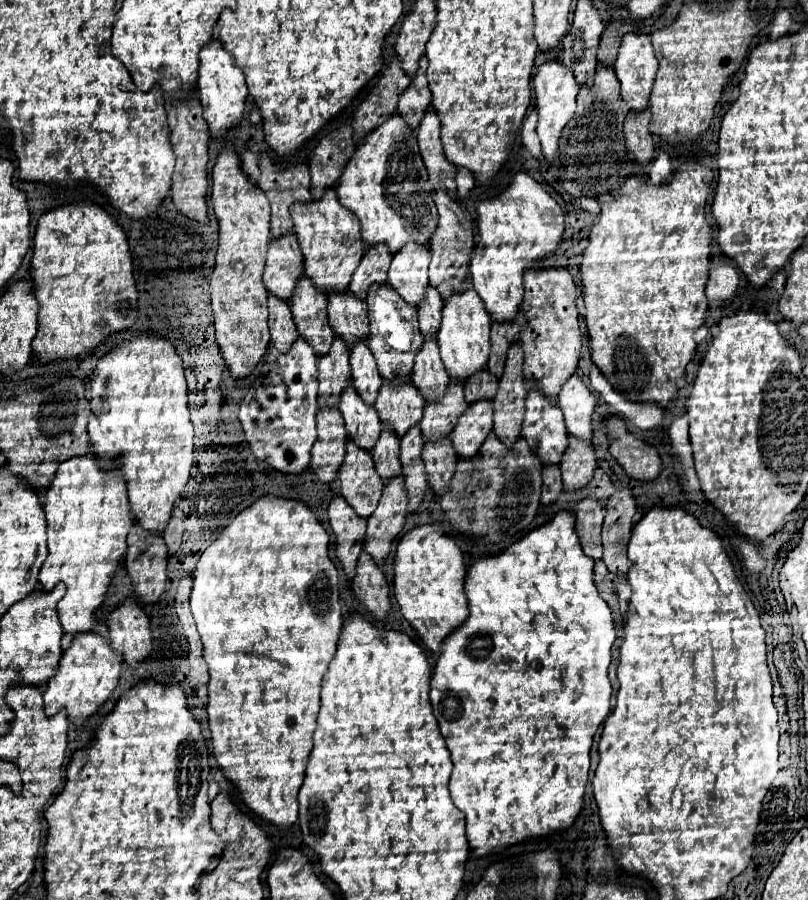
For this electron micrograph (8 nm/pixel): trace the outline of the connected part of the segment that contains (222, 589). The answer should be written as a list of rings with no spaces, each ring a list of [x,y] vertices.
[[[263,495],[253,505],[239,511],[227,527],[223,527],[217,535],[217,539],[201,553],[197,561],[197,569],[193,573],[193,589],[191,589],[191,613],[195,617],[201,641],[203,641],[203,653],[205,661],[209,665],[209,729],[211,729],[211,743],[213,743],[213,755],[219,763],[219,767],[225,771],[227,779],[231,779],[239,791],[241,799],[249,805],[251,811],[265,817],[267,821],[289,827],[297,819],[297,793],[303,783],[307,757],[313,747],[313,731],[315,721],[319,713],[319,691],[321,691],[321,679],[325,675],[329,659],[335,655],[335,643],[339,639],[341,631],[341,605],[339,605],[339,573],[333,561],[329,559],[329,535],[323,529],[321,521],[315,517],[313,509],[307,507],[299,499],[283,499],[277,495]]]

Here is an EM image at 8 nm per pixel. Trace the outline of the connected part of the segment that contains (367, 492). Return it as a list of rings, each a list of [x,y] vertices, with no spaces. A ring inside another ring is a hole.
[[[347,439],[347,453],[339,469],[341,495],[351,503],[357,515],[369,517],[383,489],[383,479],[377,475],[371,451],[355,445],[353,439]]]

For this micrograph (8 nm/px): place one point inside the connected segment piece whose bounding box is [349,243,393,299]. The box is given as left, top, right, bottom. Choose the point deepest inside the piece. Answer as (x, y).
(373, 268)

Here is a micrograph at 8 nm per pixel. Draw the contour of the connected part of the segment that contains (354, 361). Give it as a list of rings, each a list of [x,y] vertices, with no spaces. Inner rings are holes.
[[[365,339],[355,341],[355,345],[351,347],[351,373],[359,395],[363,395],[367,403],[373,403],[379,391],[379,383],[383,383],[383,377],[377,371],[375,357],[371,355]]]

